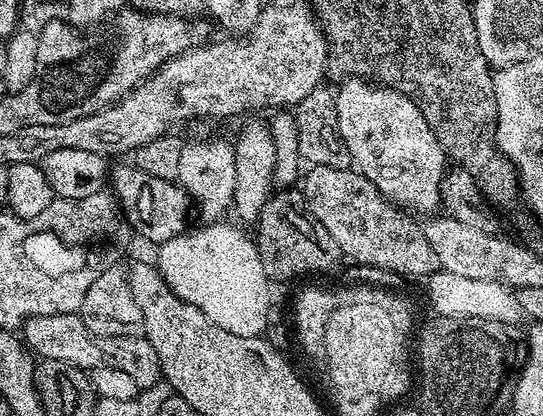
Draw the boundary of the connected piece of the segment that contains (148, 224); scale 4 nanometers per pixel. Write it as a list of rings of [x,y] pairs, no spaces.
[[[135,163],[120,164],[111,169],[110,191],[120,202],[120,209],[132,227],[133,233],[144,240],[149,240],[153,246],[159,246],[175,236],[185,235],[184,227],[188,224],[190,216],[190,197],[179,183],[154,178],[146,174]]]

